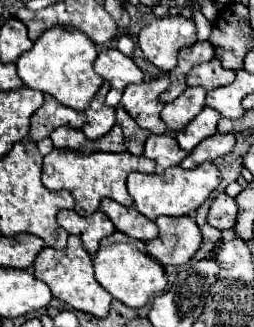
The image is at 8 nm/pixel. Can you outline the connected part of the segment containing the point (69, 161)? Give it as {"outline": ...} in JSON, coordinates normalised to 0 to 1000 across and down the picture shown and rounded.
{"outline":[[[213,456],[173,480],[165,505],[165,560],[197,584],[236,584],[260,578],[283,590],[299,615],[299,651],[323,664],[362,657],[386,645],[386,627],[409,602],[512,633],[520,602],[496,584],[496,541],[520,523],[551,529],[606,529],[606,492],[583,480],[535,480],[512,468],[354,468],[354,474],[315,474],[299,462],[252,462],[252,456]]]}

